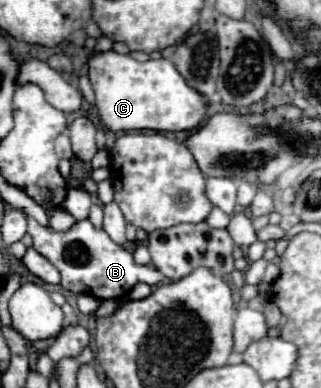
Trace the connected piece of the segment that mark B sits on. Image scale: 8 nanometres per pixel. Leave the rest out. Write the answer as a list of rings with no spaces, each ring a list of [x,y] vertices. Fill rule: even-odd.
[[[28,216],[28,234],[34,238],[32,246],[58,268],[62,276],[62,288],[72,294],[90,294],[98,300],[118,300],[126,292],[130,292],[138,282],[144,282],[148,286],[164,282],[164,276],[158,268],[136,264],[134,252],[112,242],[104,230],[96,228],[90,222],[90,218],[78,220],[66,232],[56,232],[52,226],[42,226],[32,216]]]

